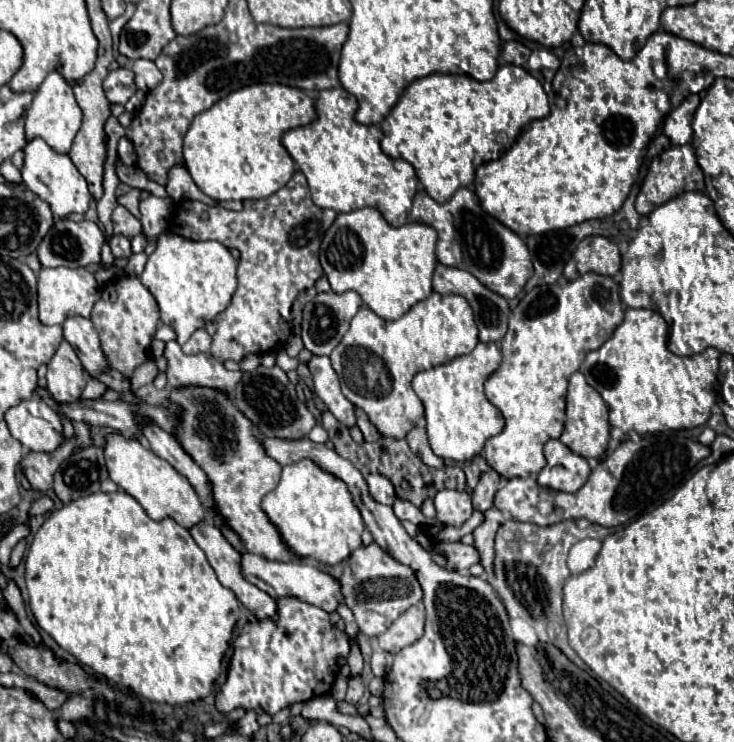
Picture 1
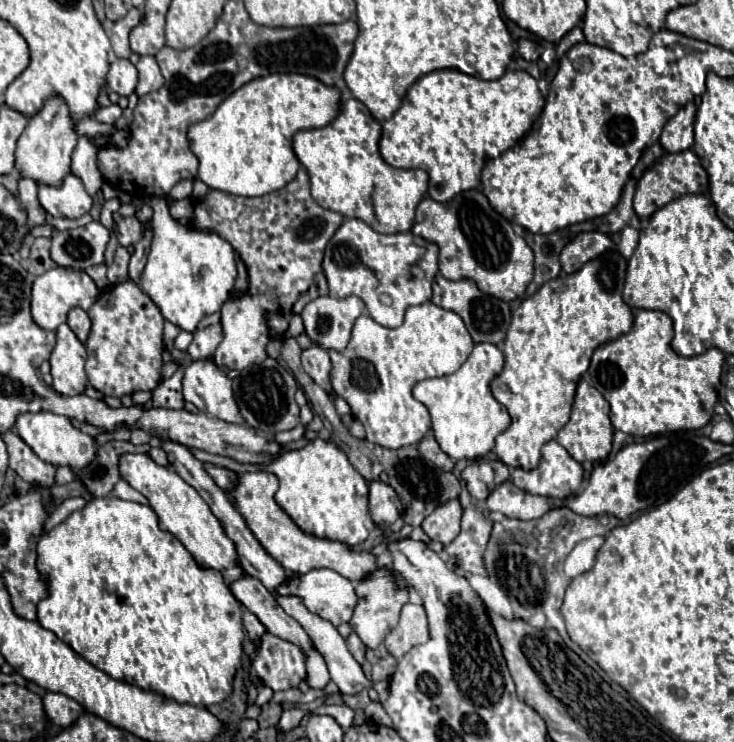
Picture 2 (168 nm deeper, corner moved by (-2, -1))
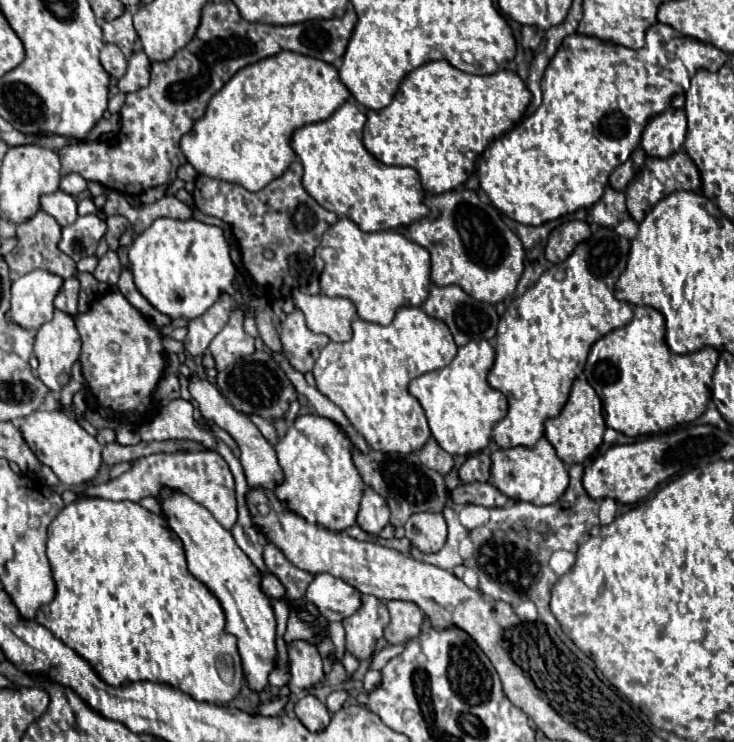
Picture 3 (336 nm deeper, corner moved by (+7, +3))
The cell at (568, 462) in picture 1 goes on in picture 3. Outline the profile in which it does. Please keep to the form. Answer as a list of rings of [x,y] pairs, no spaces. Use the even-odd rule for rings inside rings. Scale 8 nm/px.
[[[542,437],[534,447],[512,447],[512,449],[498,449],[492,453],[492,485],[496,485],[504,495],[516,501],[528,501],[534,505],[548,505],[554,503],[554,497],[560,497],[568,489],[568,467],[558,459],[554,447],[546,437]]]

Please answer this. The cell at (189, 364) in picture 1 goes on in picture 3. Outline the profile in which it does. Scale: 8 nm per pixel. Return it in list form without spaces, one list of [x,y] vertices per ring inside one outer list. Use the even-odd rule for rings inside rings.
[[[192,375],[188,379],[188,391],[192,395],[192,399],[198,401],[198,409],[202,413],[202,417],[206,421],[212,421],[216,423],[220,429],[228,431],[232,435],[232,439],[238,443],[242,455],[240,455],[240,461],[242,461],[242,467],[244,467],[244,473],[246,473],[246,479],[248,479],[248,487],[266,487],[266,489],[272,489],[276,483],[280,483],[284,479],[282,475],[282,469],[276,461],[276,453],[274,453],[274,447],[260,435],[258,427],[250,421],[250,417],[246,413],[238,413],[224,397],[222,393],[218,393],[218,387],[214,383],[210,383],[208,379],[202,379],[198,375]]]

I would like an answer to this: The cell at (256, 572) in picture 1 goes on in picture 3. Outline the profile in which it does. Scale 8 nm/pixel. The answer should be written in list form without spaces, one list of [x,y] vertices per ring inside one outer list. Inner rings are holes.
[[[318,573],[306,589],[306,601],[328,621],[342,621],[360,607],[360,591],[330,573]]]

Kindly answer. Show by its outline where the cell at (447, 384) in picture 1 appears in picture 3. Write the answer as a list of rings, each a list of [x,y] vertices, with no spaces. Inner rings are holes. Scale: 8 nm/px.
[[[486,339],[470,341],[458,349],[458,355],[450,365],[438,371],[424,373],[410,381],[408,391],[414,395],[428,419],[432,437],[450,455],[472,455],[482,451],[490,443],[492,427],[498,423],[506,411],[506,397],[490,389],[486,375],[494,365],[494,349]]]

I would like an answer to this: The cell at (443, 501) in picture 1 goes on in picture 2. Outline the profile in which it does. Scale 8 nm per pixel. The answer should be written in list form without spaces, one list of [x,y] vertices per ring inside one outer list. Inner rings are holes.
[[[457,499],[449,501],[447,505],[441,505],[429,517],[425,517],[421,529],[429,535],[431,541],[439,541],[447,547],[459,535],[461,513],[463,513],[461,503]]]

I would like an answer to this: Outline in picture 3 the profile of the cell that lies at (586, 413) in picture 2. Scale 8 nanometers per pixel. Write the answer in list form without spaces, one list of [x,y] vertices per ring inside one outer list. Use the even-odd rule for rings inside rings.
[[[578,377],[572,385],[572,393],[568,397],[568,403],[560,411],[556,419],[546,421],[546,439],[552,443],[556,449],[558,457],[572,465],[572,463],[584,463],[590,455],[594,455],[602,443],[604,437],[604,411],[602,411],[602,401],[596,395],[596,391],[590,387],[590,383],[584,377]]]

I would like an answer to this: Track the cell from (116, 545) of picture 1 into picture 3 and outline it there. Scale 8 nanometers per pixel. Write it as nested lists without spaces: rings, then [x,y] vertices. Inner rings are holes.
[[[76,499],[74,503],[66,505],[56,519],[48,525],[48,549],[46,555],[50,559],[52,565],[52,575],[56,581],[56,597],[48,603],[42,605],[36,613],[36,621],[40,625],[44,625],[46,629],[50,629],[54,633],[54,637],[58,637],[64,645],[68,645],[70,649],[74,649],[80,657],[84,657],[94,671],[98,673],[98,677],[102,681],[106,681],[108,685],[124,685],[124,683],[134,683],[134,681],[154,681],[154,683],[166,683],[174,689],[184,691],[186,695],[194,697],[196,701],[204,701],[204,703],[228,703],[232,701],[240,687],[244,685],[244,673],[242,673],[242,659],[240,653],[236,649],[236,637],[226,633],[226,617],[222,611],[220,601],[216,599],[216,595],[196,577],[192,577],[188,573],[186,567],[186,557],[184,557],[184,549],[180,539],[170,531],[168,523],[164,521],[164,517],[150,513],[148,509],[140,507],[134,501],[108,501],[108,499]]]

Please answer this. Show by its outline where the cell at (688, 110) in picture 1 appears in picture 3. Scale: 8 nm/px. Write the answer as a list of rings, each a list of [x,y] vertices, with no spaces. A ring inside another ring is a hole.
[[[668,109],[646,125],[642,133],[642,149],[650,157],[668,157],[680,151],[686,139],[686,113],[684,109]]]

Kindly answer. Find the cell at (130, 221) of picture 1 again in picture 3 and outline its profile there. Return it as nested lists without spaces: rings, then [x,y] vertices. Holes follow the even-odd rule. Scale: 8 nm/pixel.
[[[114,215],[114,217],[108,217],[106,225],[108,225],[108,231],[106,231],[108,247],[110,249],[118,249],[118,239],[128,229],[128,219],[122,217],[122,215]]]

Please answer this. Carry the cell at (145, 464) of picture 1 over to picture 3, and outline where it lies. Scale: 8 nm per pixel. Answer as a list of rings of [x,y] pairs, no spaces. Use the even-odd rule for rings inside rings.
[[[162,487],[158,495],[162,505],[162,515],[168,527],[182,541],[188,561],[188,571],[200,579],[222,603],[226,613],[226,631],[236,635],[238,651],[242,655],[244,673],[250,689],[262,691],[268,685],[268,673],[274,669],[276,661],[276,619],[270,599],[260,591],[260,575],[252,565],[248,555],[236,545],[232,533],[224,529],[214,515],[192,497],[178,489]]]

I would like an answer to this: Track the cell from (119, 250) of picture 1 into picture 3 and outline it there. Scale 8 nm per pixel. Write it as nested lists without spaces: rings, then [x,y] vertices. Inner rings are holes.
[[[108,251],[102,259],[100,259],[100,263],[98,263],[98,267],[96,267],[96,271],[94,271],[94,277],[98,279],[98,281],[104,281],[104,283],[108,283],[108,285],[116,285],[116,281],[118,281],[118,275],[120,275],[120,259],[118,259],[118,255],[116,255],[116,251]]]

